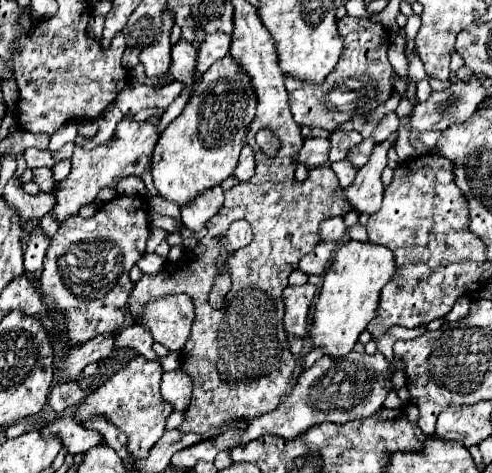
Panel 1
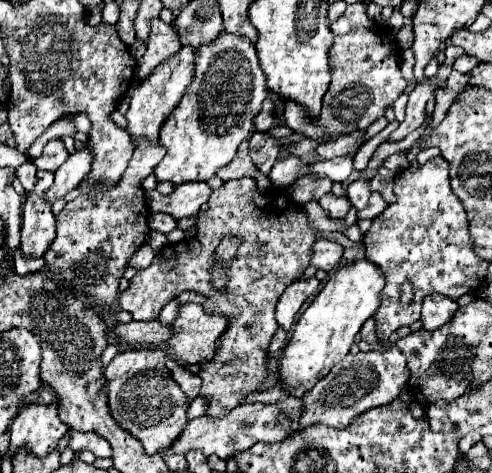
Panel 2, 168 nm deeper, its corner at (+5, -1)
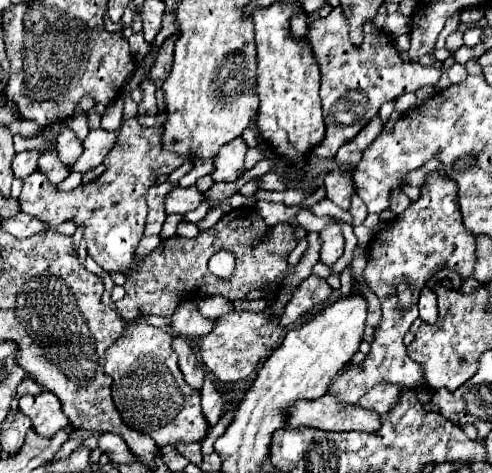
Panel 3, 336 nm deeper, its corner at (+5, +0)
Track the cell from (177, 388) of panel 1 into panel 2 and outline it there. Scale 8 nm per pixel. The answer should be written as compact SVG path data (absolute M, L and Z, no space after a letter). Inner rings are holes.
M168 360L166 366L168 366L172 378L178 382L178 386L184 390L186 398L188 398L188 400L194 400L194 398L198 396L198 392L200 392L200 384L202 384L200 378L198 378L198 374L188 372L182 364L178 364L178 362L174 362L174 360Z

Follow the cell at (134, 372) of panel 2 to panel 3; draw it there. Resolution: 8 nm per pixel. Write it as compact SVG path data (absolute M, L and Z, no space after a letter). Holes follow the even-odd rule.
M142 313L138 315L138 323L128 327L128 331L108 347L104 371L114 379L112 397L124 423L150 435L158 447L168 443L176 445L178 441L194 443L208 435L210 425L200 407L200 391L188 387L184 381L172 349L172 335L148 325Z

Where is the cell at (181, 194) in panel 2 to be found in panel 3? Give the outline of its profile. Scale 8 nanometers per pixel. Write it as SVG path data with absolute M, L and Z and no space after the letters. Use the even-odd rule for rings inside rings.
M174 185L172 191L166 195L166 201L164 201L164 209L166 213L176 213L176 215L184 215L188 211L194 211L198 205L202 203L202 193L198 191L198 187L180 187L180 185Z

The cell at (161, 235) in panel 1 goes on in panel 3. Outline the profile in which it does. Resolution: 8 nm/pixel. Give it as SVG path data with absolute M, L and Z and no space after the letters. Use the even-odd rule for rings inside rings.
M203 193L203 200L200 206L196 210L184 214L183 219L185 221L197 224L201 219L205 217L208 211L208 203L206 201L205 194Z

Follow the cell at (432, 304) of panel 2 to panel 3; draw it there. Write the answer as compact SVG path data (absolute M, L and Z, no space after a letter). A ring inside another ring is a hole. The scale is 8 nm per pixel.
M424 287L420 291L420 301L418 301L418 309L420 309L420 319L426 323L436 323L438 319L438 305L436 305L436 295L430 287Z

